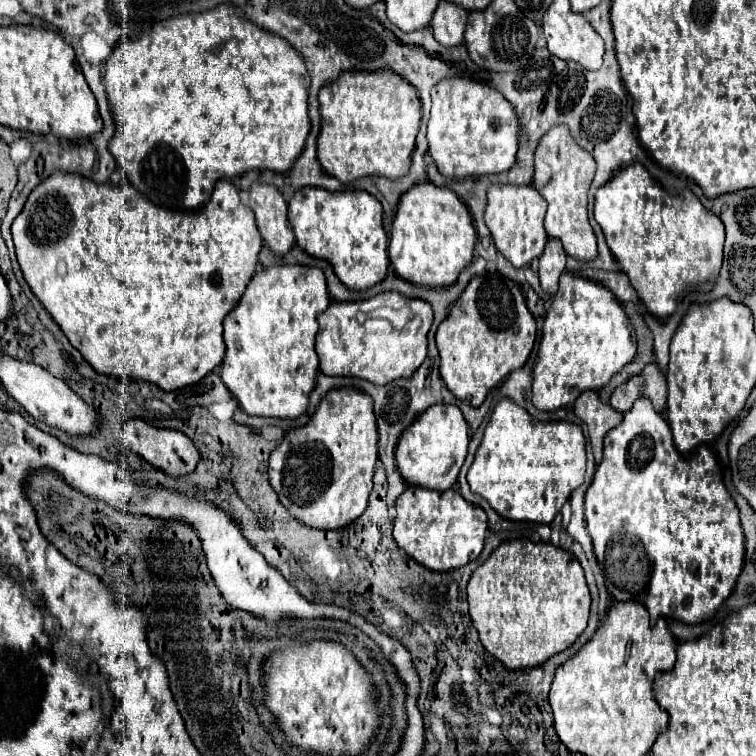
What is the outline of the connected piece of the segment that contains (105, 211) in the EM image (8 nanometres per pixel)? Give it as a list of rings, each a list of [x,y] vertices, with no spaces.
[[[54,171],[52,177],[48,177],[40,187],[32,191],[18,219],[12,223],[10,231],[16,247],[16,259],[26,283],[30,285],[38,301],[44,305],[44,309],[52,315],[52,319],[60,325],[68,341],[82,353],[82,357],[102,375],[119,379],[142,379],[158,385],[164,391],[174,391],[188,383],[198,383],[200,379],[204,379],[204,375],[208,375],[210,371],[214,371],[214,367],[222,363],[226,349],[222,341],[222,319],[228,315],[228,311],[232,311],[232,307],[236,307],[242,293],[246,291],[246,285],[250,283],[258,265],[258,253],[262,249],[262,237],[254,223],[252,209],[240,201],[238,189],[224,179],[216,183],[214,193],[204,207],[182,213],[182,211],[168,211],[164,207],[148,203],[148,199],[144,199],[144,195],[140,195],[140,191],[136,189],[112,187],[106,183],[100,185],[82,175]]]

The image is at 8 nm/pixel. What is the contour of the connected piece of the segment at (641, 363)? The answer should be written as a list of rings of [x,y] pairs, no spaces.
[[[624,305],[624,311],[626,311],[626,315],[628,315],[628,319],[630,319],[630,323],[632,323],[632,327],[634,327],[634,333],[636,333],[638,353],[636,353],[636,357],[632,359],[632,363],[628,363],[606,387],[602,387],[602,389],[598,391],[598,395],[600,395],[600,399],[602,399],[604,403],[608,403],[610,393],[612,393],[618,385],[626,383],[630,377],[634,377],[636,373],[640,373],[640,371],[642,371],[648,363],[652,363],[652,359],[654,359],[652,333],[648,331],[648,327],[646,327],[646,323],[642,321],[642,317],[636,313],[636,307],[634,307],[634,305]]]

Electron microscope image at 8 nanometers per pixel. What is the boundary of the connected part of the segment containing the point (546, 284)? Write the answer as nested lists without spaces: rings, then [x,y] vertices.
[[[548,239],[544,253],[540,255],[540,263],[538,263],[538,279],[540,279],[540,287],[554,295],[558,291],[558,277],[566,267],[566,251],[562,247],[560,241],[556,239]]]

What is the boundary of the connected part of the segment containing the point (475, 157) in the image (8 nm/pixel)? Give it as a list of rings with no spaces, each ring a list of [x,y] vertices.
[[[448,77],[432,87],[432,111],[428,119],[428,151],[438,171],[448,179],[460,179],[468,175],[496,175],[508,171],[516,163],[520,123],[510,101],[496,89],[472,81],[470,77]]]

